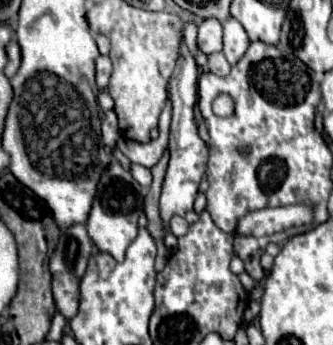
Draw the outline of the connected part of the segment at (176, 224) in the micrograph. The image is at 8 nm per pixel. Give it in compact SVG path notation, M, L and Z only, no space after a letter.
M174 215L174 217L170 219L170 231L172 231L176 237L184 235L184 233L188 231L188 223L186 223L186 219L180 217L180 215Z

